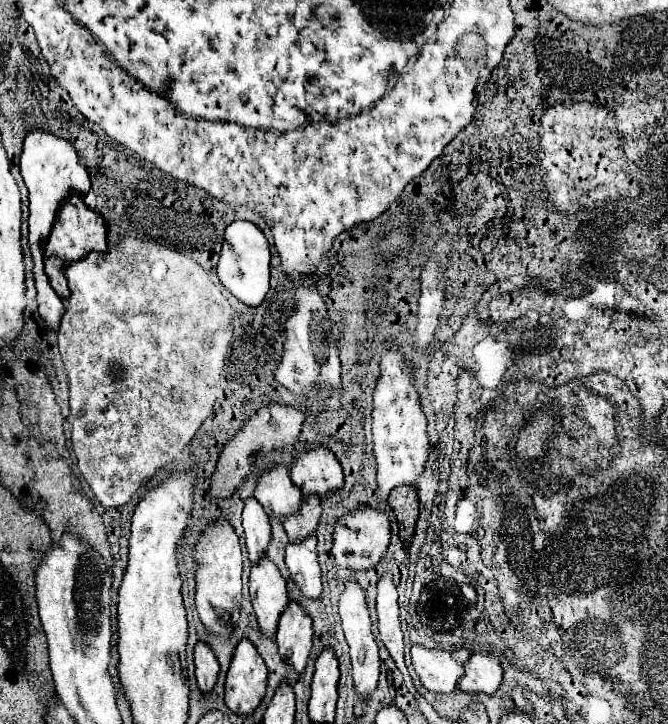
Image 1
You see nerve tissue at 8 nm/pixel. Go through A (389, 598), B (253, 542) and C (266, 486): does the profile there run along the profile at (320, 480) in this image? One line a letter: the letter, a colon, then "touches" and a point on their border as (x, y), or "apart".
A: apart
B: apart
C: touches (295, 484)

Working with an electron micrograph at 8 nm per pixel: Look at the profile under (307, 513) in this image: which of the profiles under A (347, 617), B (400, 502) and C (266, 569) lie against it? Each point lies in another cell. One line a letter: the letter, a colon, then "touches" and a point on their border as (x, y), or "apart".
A: apart
B: apart
C: apart

